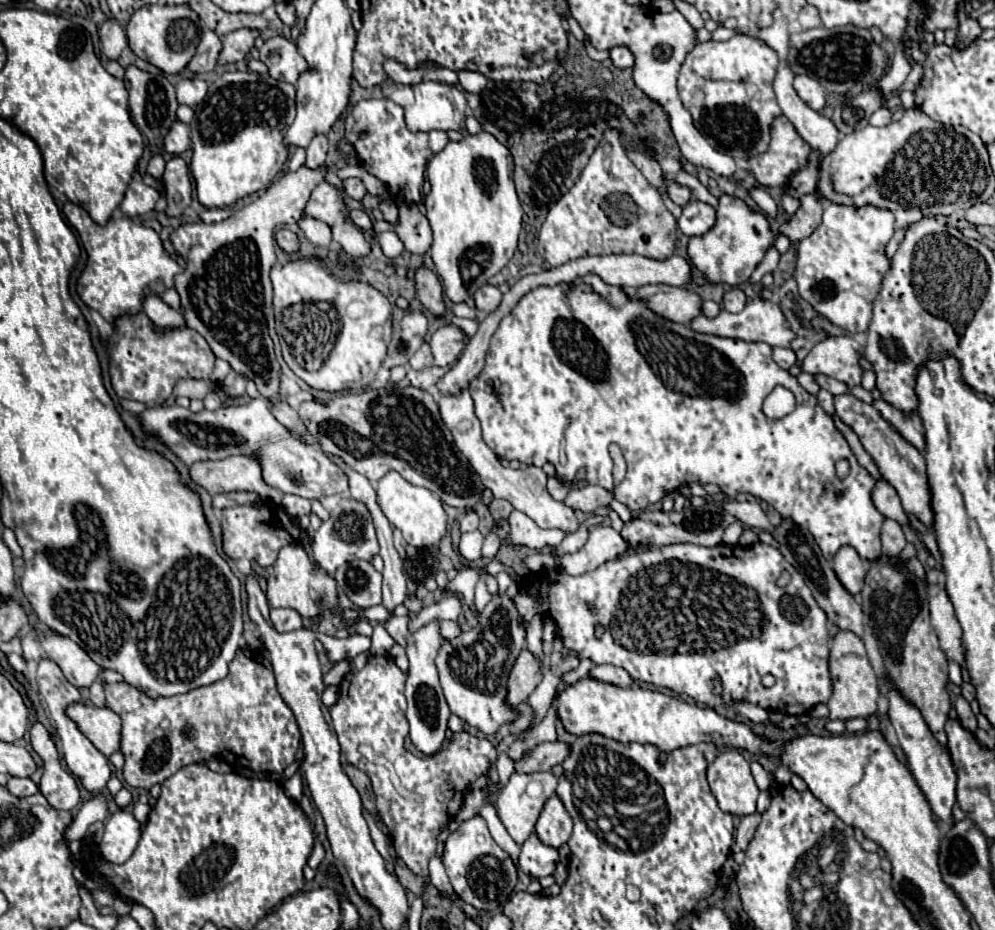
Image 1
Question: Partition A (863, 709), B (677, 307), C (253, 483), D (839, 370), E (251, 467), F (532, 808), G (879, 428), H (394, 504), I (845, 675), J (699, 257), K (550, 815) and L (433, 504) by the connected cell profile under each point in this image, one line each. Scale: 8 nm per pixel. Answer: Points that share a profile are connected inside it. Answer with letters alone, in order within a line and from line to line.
A I
B
C E
D
F
G
H L
J
K

